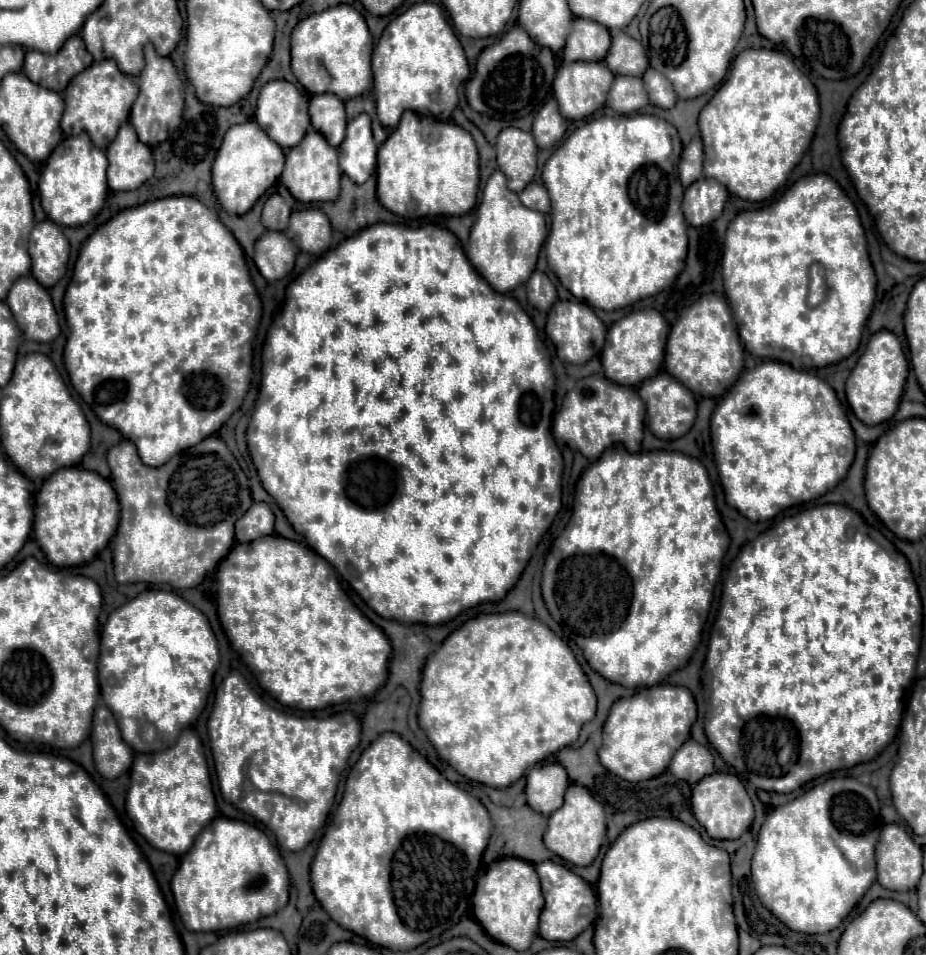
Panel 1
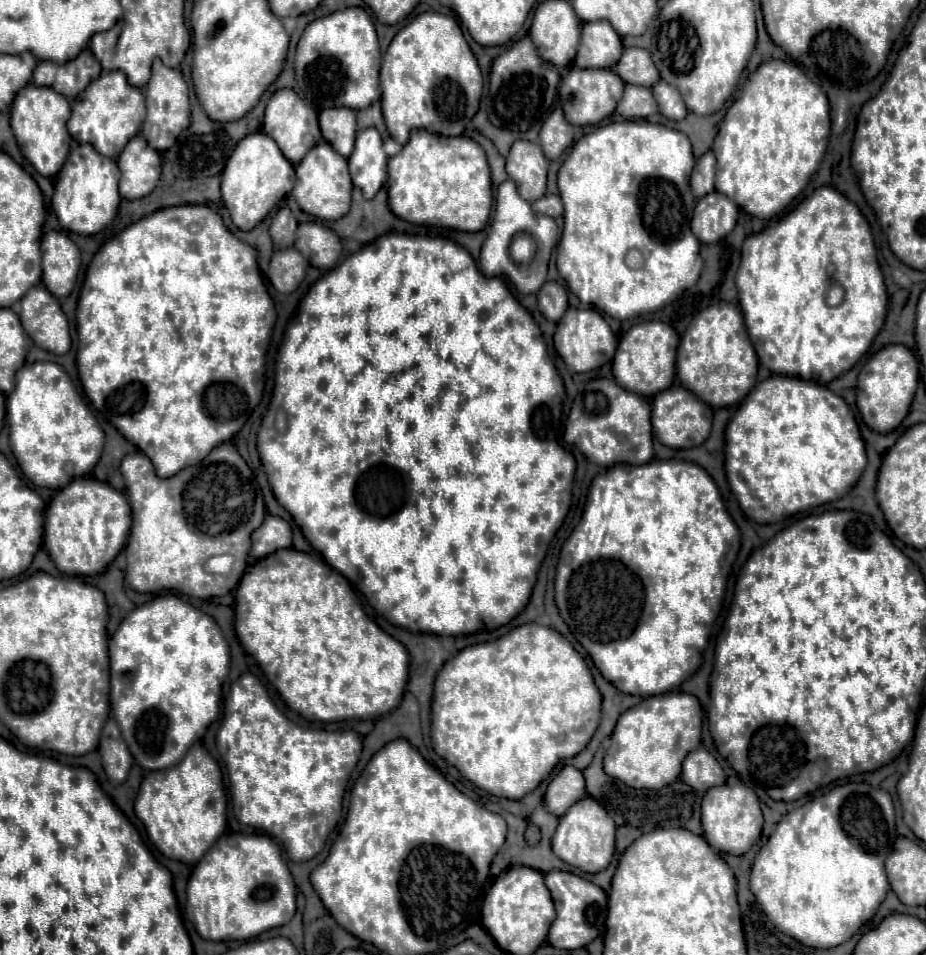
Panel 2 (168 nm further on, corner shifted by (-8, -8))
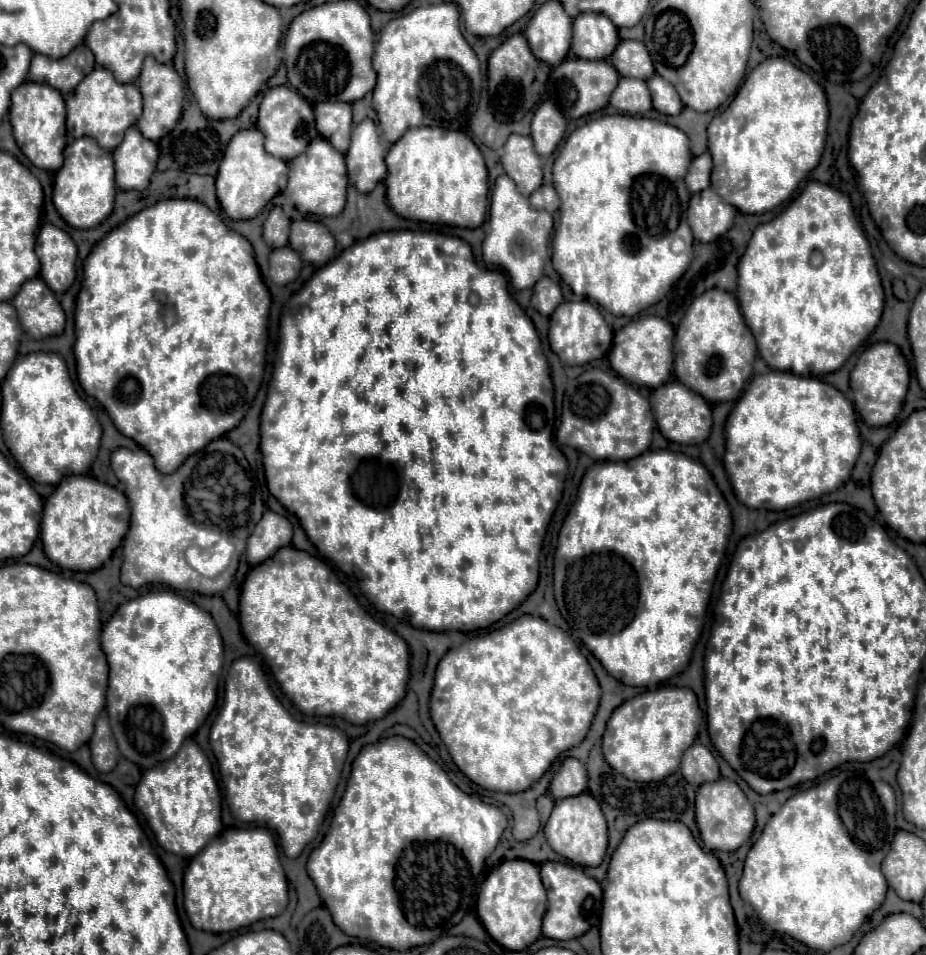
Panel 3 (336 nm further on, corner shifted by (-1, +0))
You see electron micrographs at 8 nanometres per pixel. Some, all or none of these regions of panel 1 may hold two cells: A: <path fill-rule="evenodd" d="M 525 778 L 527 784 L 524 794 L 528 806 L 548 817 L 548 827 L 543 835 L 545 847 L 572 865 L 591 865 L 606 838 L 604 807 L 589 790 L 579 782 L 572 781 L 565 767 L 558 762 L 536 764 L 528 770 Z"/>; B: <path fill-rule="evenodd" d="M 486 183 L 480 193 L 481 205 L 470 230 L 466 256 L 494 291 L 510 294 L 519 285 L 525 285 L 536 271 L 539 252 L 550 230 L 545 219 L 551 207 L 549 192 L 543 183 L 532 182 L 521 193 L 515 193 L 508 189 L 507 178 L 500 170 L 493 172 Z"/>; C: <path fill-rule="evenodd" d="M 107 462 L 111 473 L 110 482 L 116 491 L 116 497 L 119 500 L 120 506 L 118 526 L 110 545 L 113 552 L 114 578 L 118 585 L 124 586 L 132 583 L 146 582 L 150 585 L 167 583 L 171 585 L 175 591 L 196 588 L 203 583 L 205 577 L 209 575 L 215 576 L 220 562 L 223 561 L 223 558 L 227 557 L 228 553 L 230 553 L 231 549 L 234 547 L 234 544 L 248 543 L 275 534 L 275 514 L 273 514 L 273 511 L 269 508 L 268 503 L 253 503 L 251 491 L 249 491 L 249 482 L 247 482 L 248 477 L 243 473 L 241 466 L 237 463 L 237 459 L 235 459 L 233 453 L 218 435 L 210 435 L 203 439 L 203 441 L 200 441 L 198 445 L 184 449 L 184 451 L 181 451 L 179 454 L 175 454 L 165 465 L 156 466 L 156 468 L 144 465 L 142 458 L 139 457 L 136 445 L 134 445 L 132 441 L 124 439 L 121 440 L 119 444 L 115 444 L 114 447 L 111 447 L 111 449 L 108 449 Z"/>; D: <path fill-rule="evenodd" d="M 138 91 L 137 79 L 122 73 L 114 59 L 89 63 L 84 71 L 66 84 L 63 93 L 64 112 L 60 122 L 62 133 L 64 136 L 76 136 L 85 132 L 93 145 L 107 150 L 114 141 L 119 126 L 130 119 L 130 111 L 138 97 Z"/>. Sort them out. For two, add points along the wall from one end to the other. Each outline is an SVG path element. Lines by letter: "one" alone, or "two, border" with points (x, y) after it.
A: two, border (571, 780), (563, 795), (563, 802), (548, 817)
B: two, border (518, 194), (518, 198), (527, 207), (544, 214)
C: two, border (253, 503), (234, 523), (233, 532), (237, 542)
D: one

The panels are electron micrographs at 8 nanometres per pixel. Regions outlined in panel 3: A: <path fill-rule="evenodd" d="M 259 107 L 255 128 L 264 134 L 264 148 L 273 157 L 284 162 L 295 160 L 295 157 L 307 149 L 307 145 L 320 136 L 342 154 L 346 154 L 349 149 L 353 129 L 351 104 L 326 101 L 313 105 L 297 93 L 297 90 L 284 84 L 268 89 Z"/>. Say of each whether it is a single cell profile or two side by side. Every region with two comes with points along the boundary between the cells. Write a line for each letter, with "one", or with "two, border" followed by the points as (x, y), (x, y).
A: two, border (314, 105), (312, 110), (314, 112), (315, 129), (321, 135)

